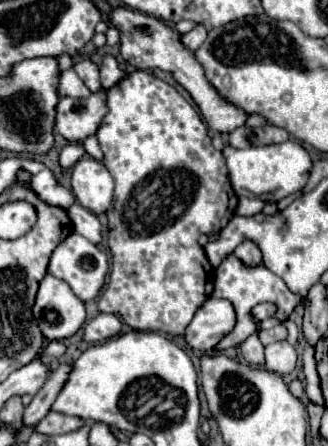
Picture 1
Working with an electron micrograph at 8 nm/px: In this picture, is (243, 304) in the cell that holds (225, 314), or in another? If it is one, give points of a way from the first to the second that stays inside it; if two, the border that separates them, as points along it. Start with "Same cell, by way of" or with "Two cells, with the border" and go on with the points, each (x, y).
Two cells, with the border (212, 297), (226, 298), (229, 302), (232, 302), (236, 312), (235, 328), (233, 328), (231, 334), (227, 334), (217, 344), (215, 352)

